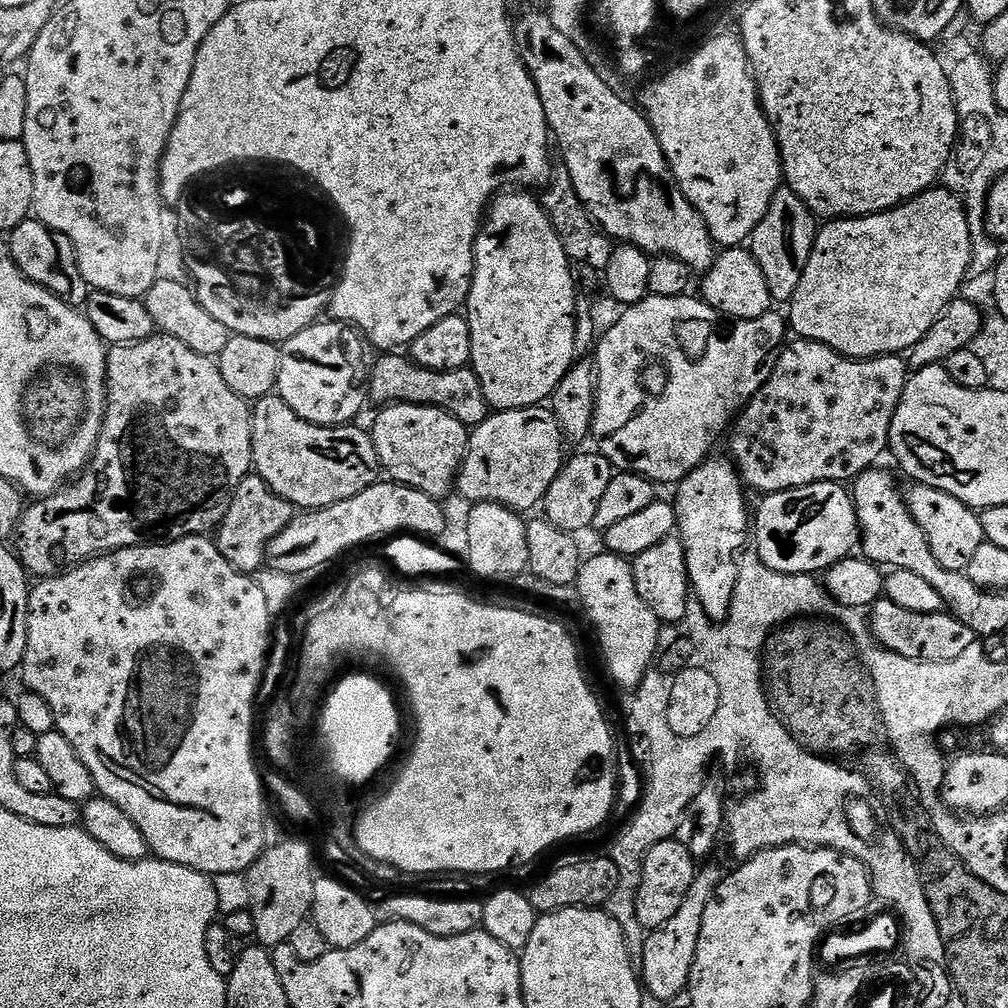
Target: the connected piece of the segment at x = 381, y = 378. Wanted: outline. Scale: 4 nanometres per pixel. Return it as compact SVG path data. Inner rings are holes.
M384 354L372 365L370 396L379 402L415 402L417 404L435 404L437 408L446 408L466 426L481 424L490 414L482 386L471 367L456 368L453 372L431 372L413 364L404 354Z

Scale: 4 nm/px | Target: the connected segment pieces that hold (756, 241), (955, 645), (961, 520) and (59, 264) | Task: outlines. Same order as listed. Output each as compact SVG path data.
M780 187L770 202L770 210L766 210L766 218L758 222L750 237L750 251L758 266L762 266L762 274L766 274L766 286L770 286L773 301L791 301L798 290L806 262L810 262L817 231L817 217L804 205L802 198L798 198L791 188Z
M881 598L870 609L872 635L882 647L902 658L914 658L926 662L950 662L958 654L966 654L977 643L978 637L966 622L941 610L934 614L918 614L898 606L892 600Z
M917 482L909 485L909 488L903 489L904 500L907 501L908 509L914 514L918 524L922 526L934 558L938 558L938 562L942 562L946 570L967 572L978 546L986 542L977 509L963 504L958 498L934 486Z
M29 218L12 229L10 247L18 267L36 284L41 284L57 296L71 298L73 301L83 301L89 295L90 286L84 280L82 270L78 266L78 258L70 238L66 238L66 234L61 232L53 232L43 220Z

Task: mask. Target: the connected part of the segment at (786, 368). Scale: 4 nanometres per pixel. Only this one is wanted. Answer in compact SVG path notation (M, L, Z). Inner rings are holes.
M796 338L793 341L781 351L770 378L762 390L758 390L758 394L744 405L730 428L730 459L736 465L741 481L749 489L757 488L760 494L785 492L827 480L855 481L857 476L879 461L876 459L883 452L889 451L894 410L898 410L898 402L908 385L909 361L903 355L854 360L813 340Z

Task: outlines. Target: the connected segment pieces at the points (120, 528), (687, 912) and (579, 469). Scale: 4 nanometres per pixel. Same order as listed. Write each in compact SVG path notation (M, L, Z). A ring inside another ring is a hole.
M163 334L139 340L136 344L115 345L108 353L108 410L104 413L104 428L96 443L90 467L63 490L37 499L29 508L27 505L21 511L14 533L14 551L25 572L36 578L43 578L57 575L61 570L82 564L93 556L116 552L119 548L132 548L145 538L179 538L208 530L204 528L215 529L224 519L232 501L232 493L252 471L252 414L249 405L238 394L234 394L230 386L226 386L226 378L222 378L220 365L213 357L194 354L194 350L178 342L178 338Z
M701 867L686 898L682 898L682 906L678 906L678 914L674 914L668 922L647 933L642 945L644 951L642 982L651 999L653 996L656 1000L676 1000L683 992L685 995L689 991L692 967L698 950L698 938L702 934L702 914L706 914L706 906L721 879L722 872L718 869Z
M599 450L580 452L563 461L559 474L550 482L542 501L543 515L556 527L568 533L580 534L583 528L591 529L594 514L598 514L598 502L602 502L614 475L611 462Z

